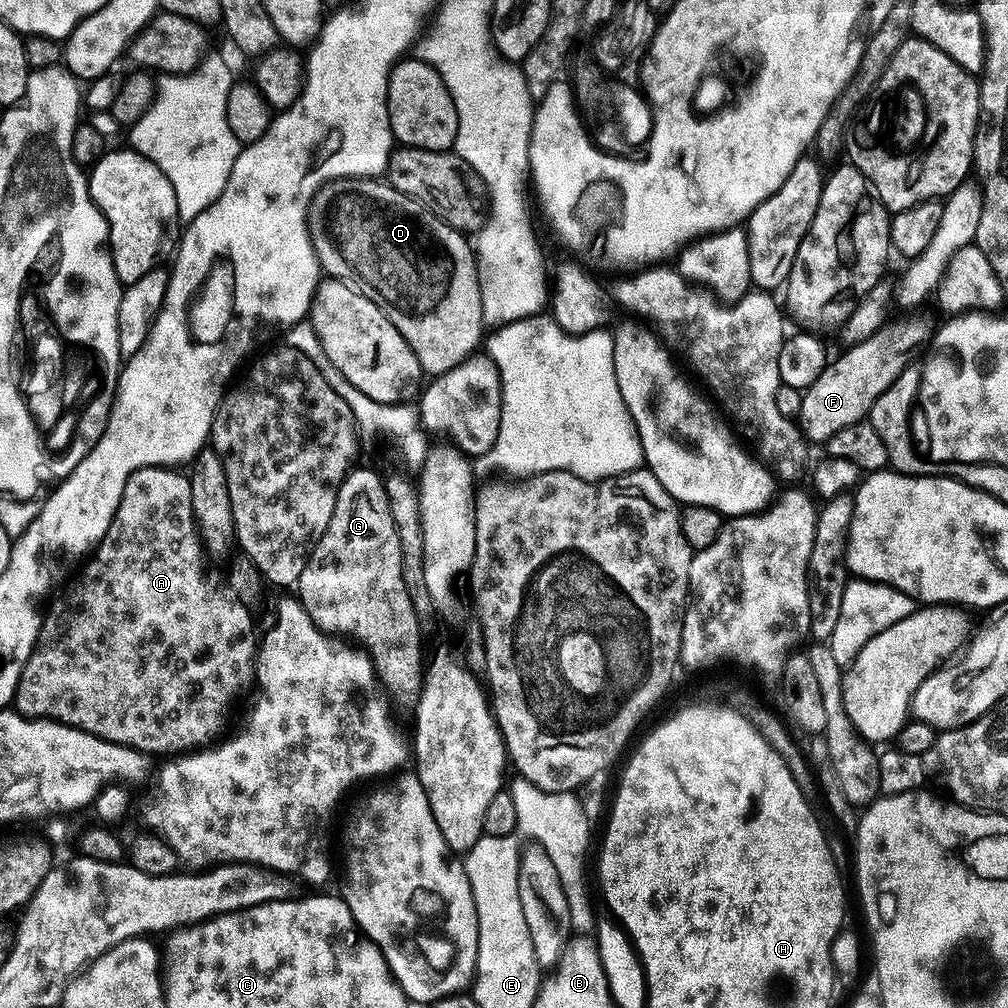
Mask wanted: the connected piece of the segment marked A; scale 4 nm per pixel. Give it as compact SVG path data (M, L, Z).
M153 466L151 468L142 468L137 472L132 472L130 478L126 482L126 486L122 490L122 498L118 502L118 510L114 514L114 518L110 522L110 526L106 530L106 534L100 539L99 544L96 545L94 551L91 553L88 565L80 572L80 577L72 584L72 589L65 594L61 600L56 600L52 604L52 609L43 613L40 622L40 636L36 639L36 644L32 648L30 658L26 662L26 666L20 675L20 681L16 687L16 694L14 697L15 711L22 716L31 716L33 720L57 720L59 724L66 726L74 726L78 730L82 730L86 734L94 734L98 738L102 738L106 742L114 742L122 746L130 746L136 748L140 752L149 754L157 754L156 752L176 752L175 754L184 754L189 750L200 750L205 746L211 745L217 739L216 735L223 730L228 724L228 715L232 712L232 703L243 694L244 688L254 684L254 665L257 663L258 657L258 632L252 629L252 612L247 603L241 599L233 598L227 591L219 592L218 589L212 588L210 581L204 577L204 560L206 561L205 553L202 551L202 541L200 533L196 527L196 516L192 513L192 499L190 498L190 482L188 476L183 471L173 470L168 466Z

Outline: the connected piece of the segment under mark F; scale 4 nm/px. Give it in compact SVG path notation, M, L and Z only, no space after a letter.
M908 320L905 324L891 324L878 329L873 336L862 342L845 347L844 353L837 360L835 357L822 370L822 374L818 374L818 382L803 389L802 410L798 420L809 441L827 442L838 430L842 430L850 424L861 423L874 406L878 394L882 394L882 390L886 390L886 386L890 386L890 382L894 382L894 378L898 378L898 374L902 374L904 367L910 363L908 352L914 351L920 343L923 345L929 339L930 328L928 332L927 326L920 320Z

